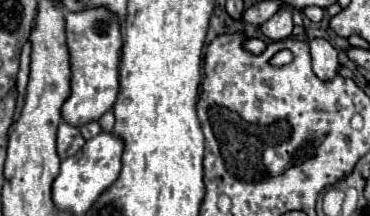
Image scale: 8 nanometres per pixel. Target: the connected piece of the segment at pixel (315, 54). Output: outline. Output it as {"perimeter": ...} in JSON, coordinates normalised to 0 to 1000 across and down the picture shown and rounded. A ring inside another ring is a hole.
{"perimeter":[[[846,181],[841,199],[841,264],[846,264],[846,329],[868,375],[895,375],[911,347],[916,282],[911,236],[878,181]]]}

